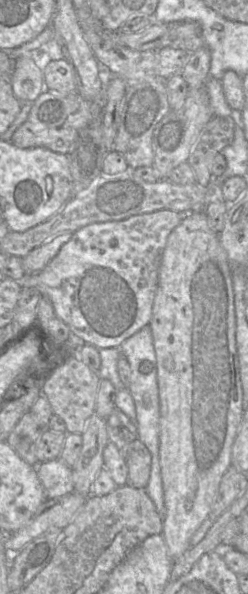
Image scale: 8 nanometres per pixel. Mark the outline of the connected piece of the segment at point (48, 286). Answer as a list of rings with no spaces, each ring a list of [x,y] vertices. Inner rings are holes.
[[[158,210],[130,216],[120,221],[97,222],[75,231],[58,254],[36,274],[26,275],[20,283],[36,287],[47,297],[55,314],[67,324],[76,338],[101,348],[118,348],[126,339],[150,324],[158,287],[158,272],[168,236],[184,215],[171,210]]]

